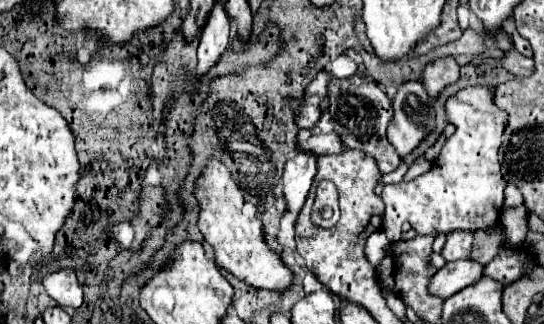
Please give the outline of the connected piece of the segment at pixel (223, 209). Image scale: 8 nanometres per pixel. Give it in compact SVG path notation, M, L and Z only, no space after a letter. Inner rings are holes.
M208 160L206 168L194 182L194 196L200 208L198 230L202 232L204 242L212 246L216 264L220 268L254 288L284 292L292 286L292 272L284 266L280 256L268 248L268 244L262 238L262 222L256 216L248 218L242 212L244 190L232 178L232 172L224 166L222 160Z

